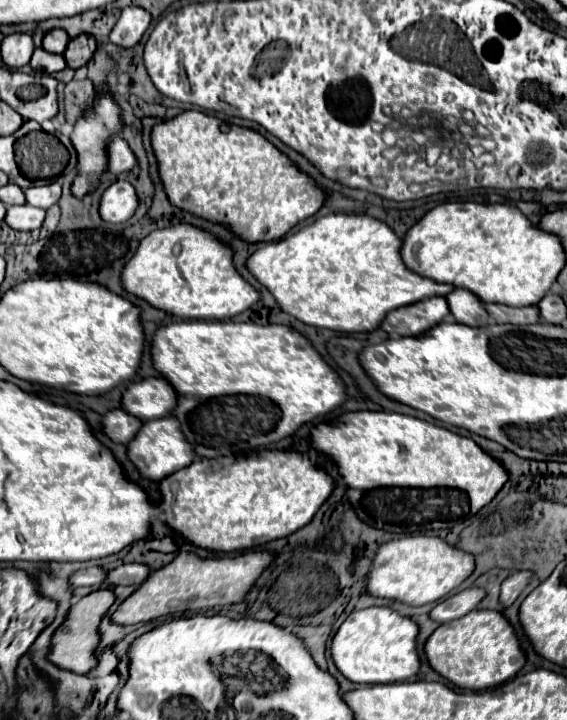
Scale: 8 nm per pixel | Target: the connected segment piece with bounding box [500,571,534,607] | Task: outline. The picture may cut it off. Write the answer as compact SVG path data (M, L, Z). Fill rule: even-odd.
M514 571L504 583L502 583L502 591L500 591L500 601L508 607L516 601L516 597L520 597L520 593L528 587L530 579L534 579L532 571Z

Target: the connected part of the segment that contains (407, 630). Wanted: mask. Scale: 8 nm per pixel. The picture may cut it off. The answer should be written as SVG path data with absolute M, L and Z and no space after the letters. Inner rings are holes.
M368 607L362 611L354 611L340 625L334 641L332 641L332 659L336 667L354 683L396 683L406 681L418 675L420 671L420 653L418 653L418 633L420 627L410 617L396 613L390 607Z

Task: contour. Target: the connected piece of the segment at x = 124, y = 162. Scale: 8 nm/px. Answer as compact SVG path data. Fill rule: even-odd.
M120 135L112 137L112 141L108 143L108 157L110 157L108 171L116 173L116 175L132 171L138 165L136 153L130 149L128 141L124 137L120 137Z

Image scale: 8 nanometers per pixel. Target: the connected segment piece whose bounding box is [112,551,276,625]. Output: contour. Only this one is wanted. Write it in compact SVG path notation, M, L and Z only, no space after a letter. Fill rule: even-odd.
M180 551L170 565L156 569L134 595L118 605L118 609L112 613L112 621L120 625L134 625L156 621L158 617L172 613L206 611L212 607L244 603L248 591L256 585L260 575L272 565L274 559L274 551L244 551L232 557L200 557L194 551Z

